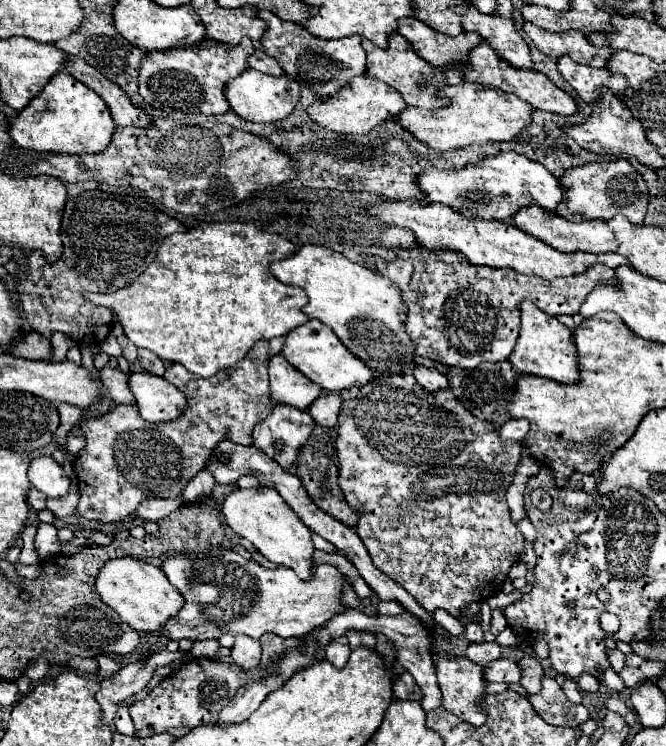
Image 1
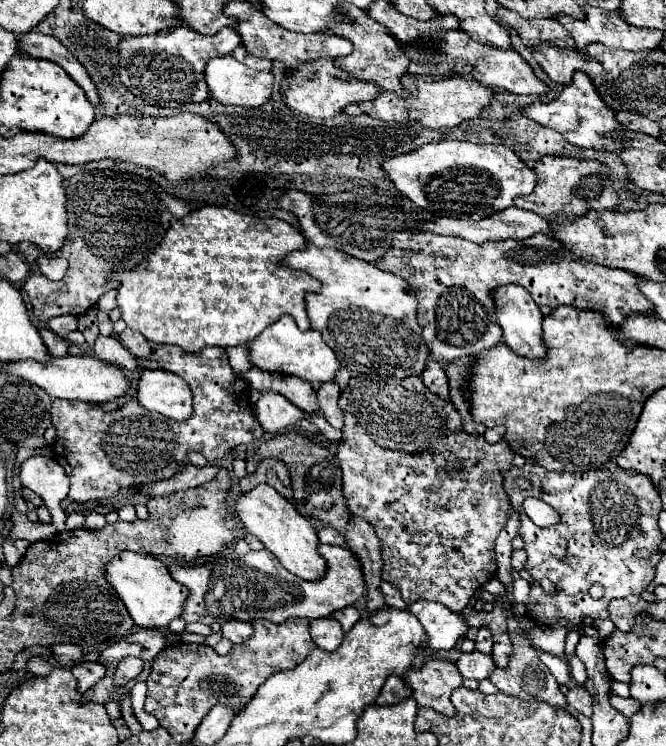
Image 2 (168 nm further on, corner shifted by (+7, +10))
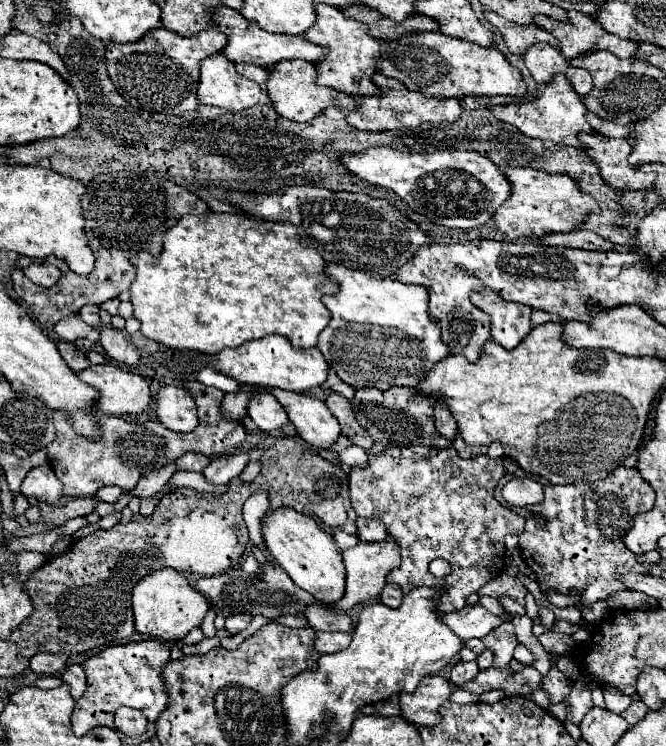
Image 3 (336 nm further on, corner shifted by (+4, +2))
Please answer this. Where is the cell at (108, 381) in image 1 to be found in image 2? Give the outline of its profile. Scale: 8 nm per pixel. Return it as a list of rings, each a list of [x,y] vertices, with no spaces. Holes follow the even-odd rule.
[[[98,336],[98,340],[94,342],[94,356],[108,364],[118,366],[126,374],[138,370],[138,360],[134,358],[134,354],[126,350],[114,336]]]

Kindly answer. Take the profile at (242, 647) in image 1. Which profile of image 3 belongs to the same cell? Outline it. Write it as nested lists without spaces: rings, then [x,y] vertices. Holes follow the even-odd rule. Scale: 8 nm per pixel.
[[[235,614],[235,616],[229,616],[225,620],[225,630],[233,636],[233,634],[239,634],[243,632],[251,622],[251,616],[245,616],[245,614]]]

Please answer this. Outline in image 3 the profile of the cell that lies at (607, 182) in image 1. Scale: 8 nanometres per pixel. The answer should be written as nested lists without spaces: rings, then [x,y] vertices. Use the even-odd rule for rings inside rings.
[[[507,168],[505,170],[513,192],[509,200],[495,212],[497,230],[509,240],[543,236],[547,232],[571,232],[579,228],[591,212],[599,212],[593,196],[585,194],[571,176],[555,176],[549,172],[539,172],[537,168]]]

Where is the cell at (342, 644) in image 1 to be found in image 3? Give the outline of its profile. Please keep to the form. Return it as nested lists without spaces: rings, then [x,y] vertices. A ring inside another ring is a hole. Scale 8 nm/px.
[[[315,632],[315,648],[319,654],[335,654],[345,650],[351,642],[351,634],[345,632]]]

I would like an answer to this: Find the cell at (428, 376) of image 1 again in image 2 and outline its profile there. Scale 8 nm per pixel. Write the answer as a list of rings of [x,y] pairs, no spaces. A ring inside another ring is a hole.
[[[428,362],[428,368],[422,374],[424,386],[428,386],[434,394],[438,394],[440,398],[448,400],[448,378],[444,374],[444,368],[438,362]]]

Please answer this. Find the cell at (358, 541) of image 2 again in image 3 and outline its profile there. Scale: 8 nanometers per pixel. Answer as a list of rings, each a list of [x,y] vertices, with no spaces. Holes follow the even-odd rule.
[[[357,518],[357,538],[359,542],[379,542],[387,538],[387,532],[379,520]]]

